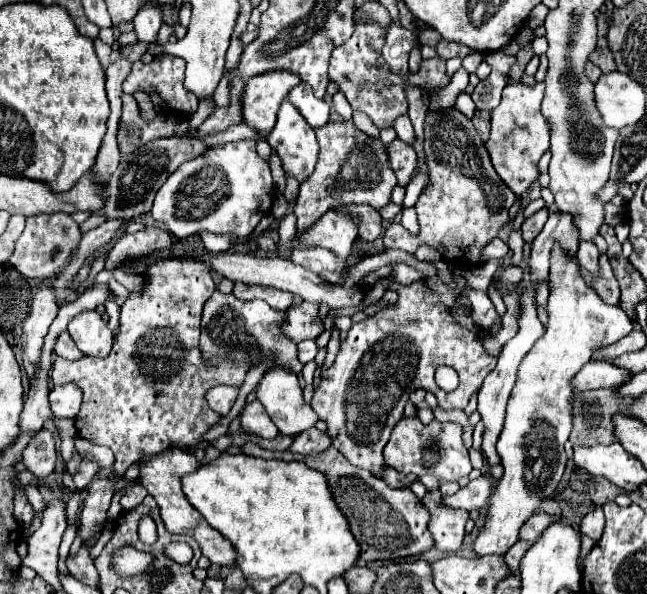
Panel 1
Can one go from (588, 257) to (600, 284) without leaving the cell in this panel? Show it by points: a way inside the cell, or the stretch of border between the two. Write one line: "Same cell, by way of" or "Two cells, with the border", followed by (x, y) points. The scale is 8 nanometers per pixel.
Two cells, with the border (580, 268), (585, 269), (585, 271), (588, 271), (591, 275), (599, 276), (599, 273), (601, 272), (601, 266), (599, 263), (600, 254)

